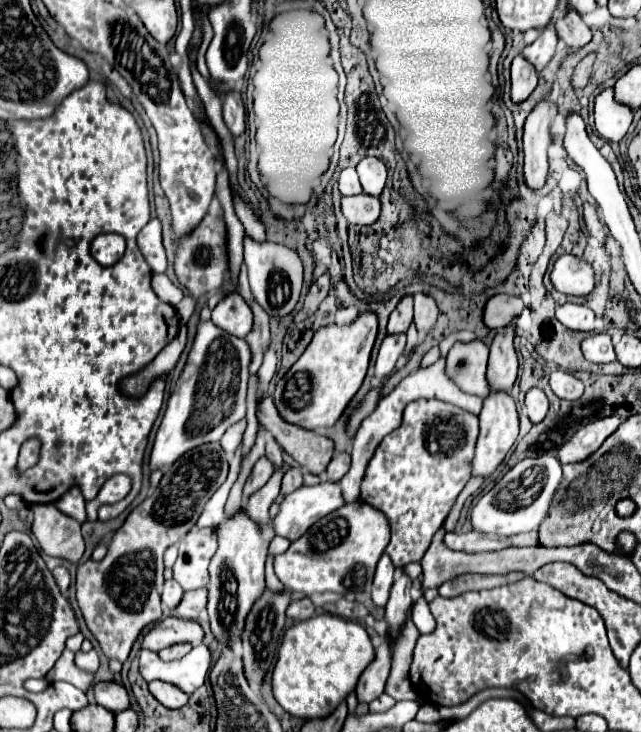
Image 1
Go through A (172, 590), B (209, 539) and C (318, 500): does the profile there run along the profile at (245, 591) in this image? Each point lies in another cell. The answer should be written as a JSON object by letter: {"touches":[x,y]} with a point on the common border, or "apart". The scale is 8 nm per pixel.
{"A":"apart","B":{"touches":[212,557]},"C":{"touches":[272,529]}}

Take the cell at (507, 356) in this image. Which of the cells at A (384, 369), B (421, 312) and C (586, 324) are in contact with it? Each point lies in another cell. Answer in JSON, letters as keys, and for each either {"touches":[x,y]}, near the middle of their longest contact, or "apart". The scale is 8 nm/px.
{"A":"apart","B":"apart","C":"apart"}

